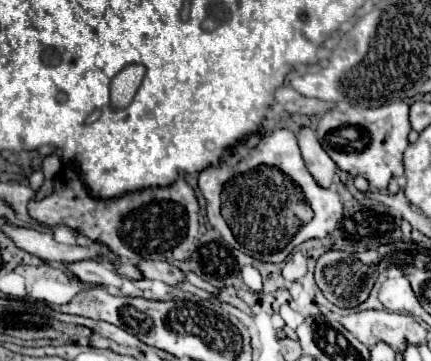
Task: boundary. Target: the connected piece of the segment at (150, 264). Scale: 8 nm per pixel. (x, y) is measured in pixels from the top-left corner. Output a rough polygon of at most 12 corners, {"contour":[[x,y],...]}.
{"contour":[[141,260],[135,264],[143,278],[177,286],[183,280],[179,268],[169,262]]}

